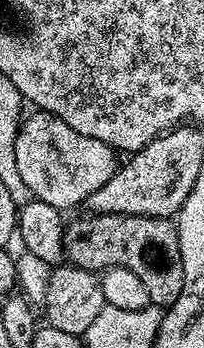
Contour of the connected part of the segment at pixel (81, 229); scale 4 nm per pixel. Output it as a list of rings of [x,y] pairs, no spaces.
[[[86,214],[86,219],[77,219],[74,223],[68,224],[65,233],[65,246],[67,248],[67,259],[74,267],[81,267],[84,271],[92,271],[100,273],[109,267],[122,267],[123,269],[131,269],[131,273],[135,273],[135,277],[139,277],[139,281],[143,281],[143,289],[147,289],[149,294],[149,302],[154,307],[167,309],[175,301],[179,301],[179,297],[183,293],[183,257],[179,253],[179,237],[177,236],[176,226],[170,220],[156,219],[155,217],[143,217],[142,215],[95,215]]]

